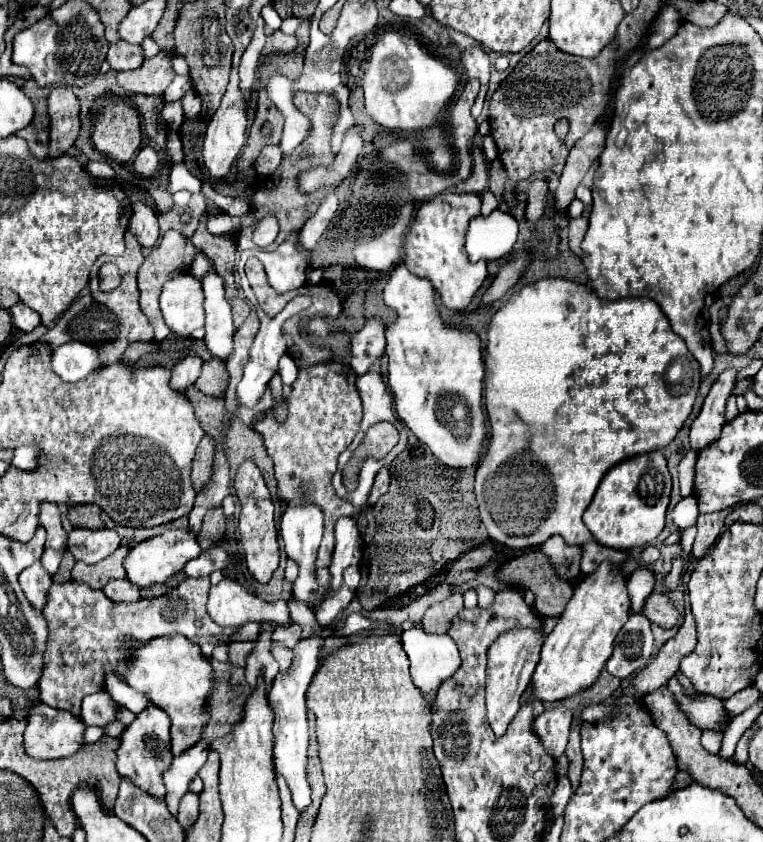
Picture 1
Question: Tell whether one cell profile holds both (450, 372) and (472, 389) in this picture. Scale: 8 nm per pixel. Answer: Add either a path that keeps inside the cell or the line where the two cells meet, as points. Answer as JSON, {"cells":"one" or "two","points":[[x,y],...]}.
{"cells":"one","points":[[456,384]]}

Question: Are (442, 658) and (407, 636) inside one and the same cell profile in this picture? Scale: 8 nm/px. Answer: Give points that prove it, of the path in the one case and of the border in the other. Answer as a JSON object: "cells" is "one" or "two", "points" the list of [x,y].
{"cells":"one","points":[[440,655]]}

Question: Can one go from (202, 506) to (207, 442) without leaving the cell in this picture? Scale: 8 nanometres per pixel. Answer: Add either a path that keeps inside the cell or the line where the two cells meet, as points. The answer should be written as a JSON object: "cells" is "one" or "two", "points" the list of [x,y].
{"cells":"two","points":[[197,493],[200,493],[204,489],[204,486],[210,481],[212,475],[211,467],[213,467],[218,443]]}

